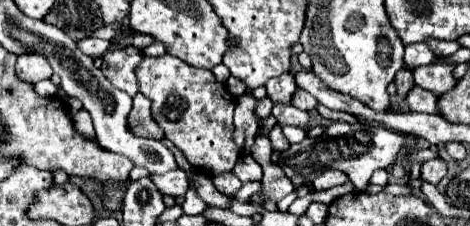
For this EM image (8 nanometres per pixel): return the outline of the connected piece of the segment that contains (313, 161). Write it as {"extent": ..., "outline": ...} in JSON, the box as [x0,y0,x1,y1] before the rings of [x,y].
{"extent":[280,121,418,189],"outline":[[[336,121],[336,123],[328,125],[324,135],[320,135],[316,139],[308,137],[298,145],[290,145],[280,157],[280,167],[284,169],[286,177],[292,179],[296,189],[300,185],[304,185],[304,181],[316,179],[326,169],[344,171],[350,177],[350,181],[356,185],[356,189],[364,189],[374,171],[388,169],[390,165],[394,165],[400,149],[414,147],[416,141],[418,141],[418,137],[414,137],[414,135],[402,135],[402,133],[390,131],[390,129],[374,125],[374,123],[348,125],[348,123]]]}

